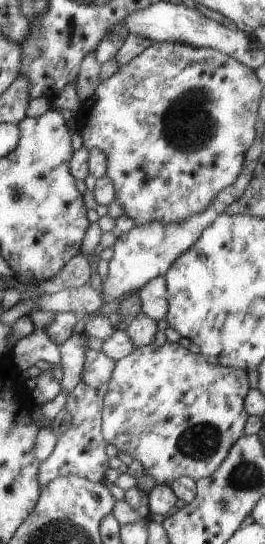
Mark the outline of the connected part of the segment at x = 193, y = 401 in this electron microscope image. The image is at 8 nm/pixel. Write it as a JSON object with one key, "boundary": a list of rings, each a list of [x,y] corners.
{"boundary":[[[178,342],[136,347],[126,358],[117,360],[116,368],[112,370],[102,409],[102,436],[119,452],[126,452],[140,462],[146,475],[159,484],[168,485],[182,476],[197,481],[216,471],[230,448],[244,435],[244,425],[249,417],[244,398],[248,392],[248,371],[212,364],[202,353],[192,353]]]}

